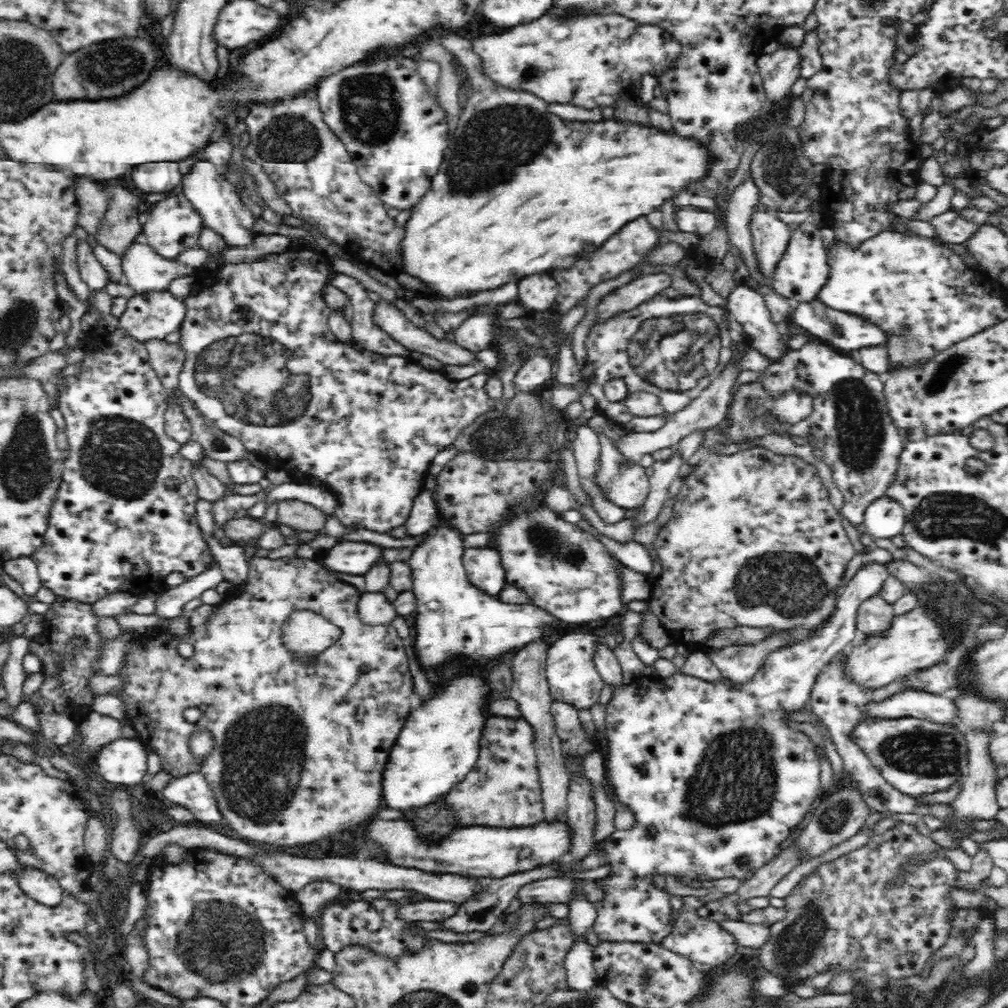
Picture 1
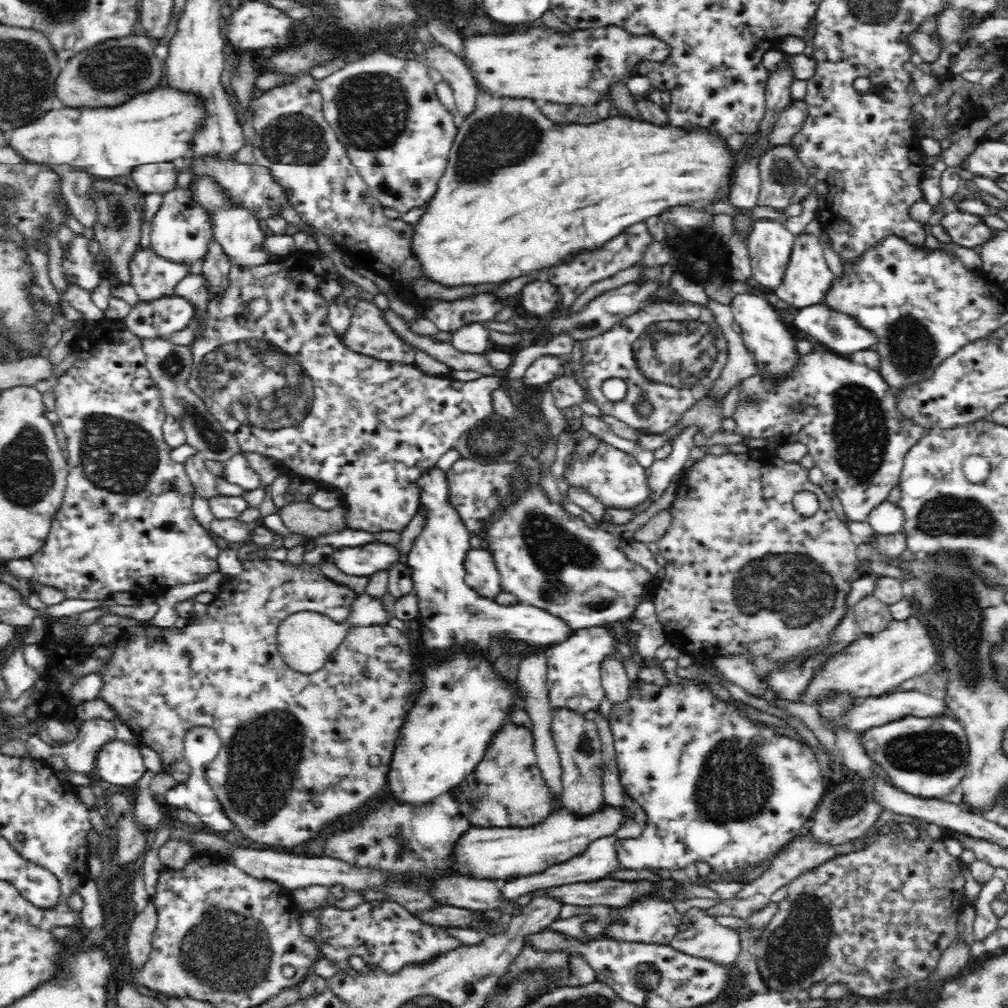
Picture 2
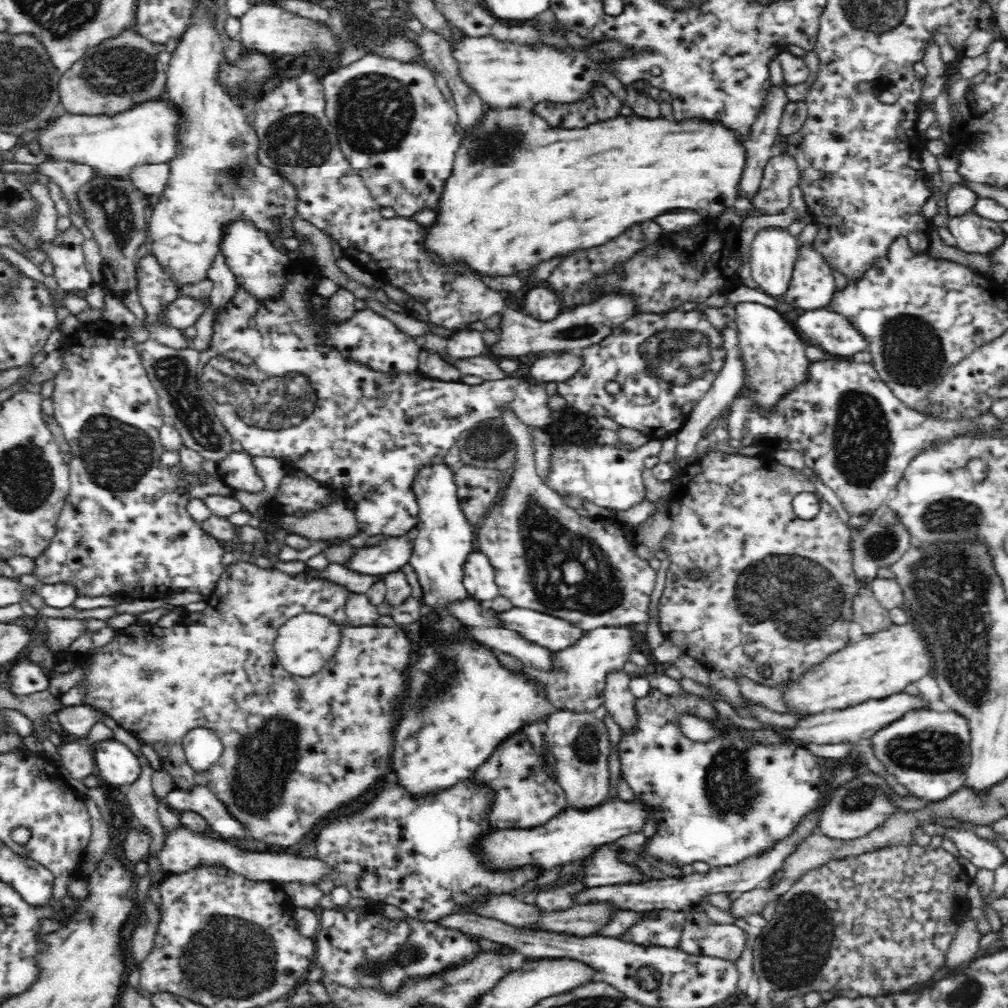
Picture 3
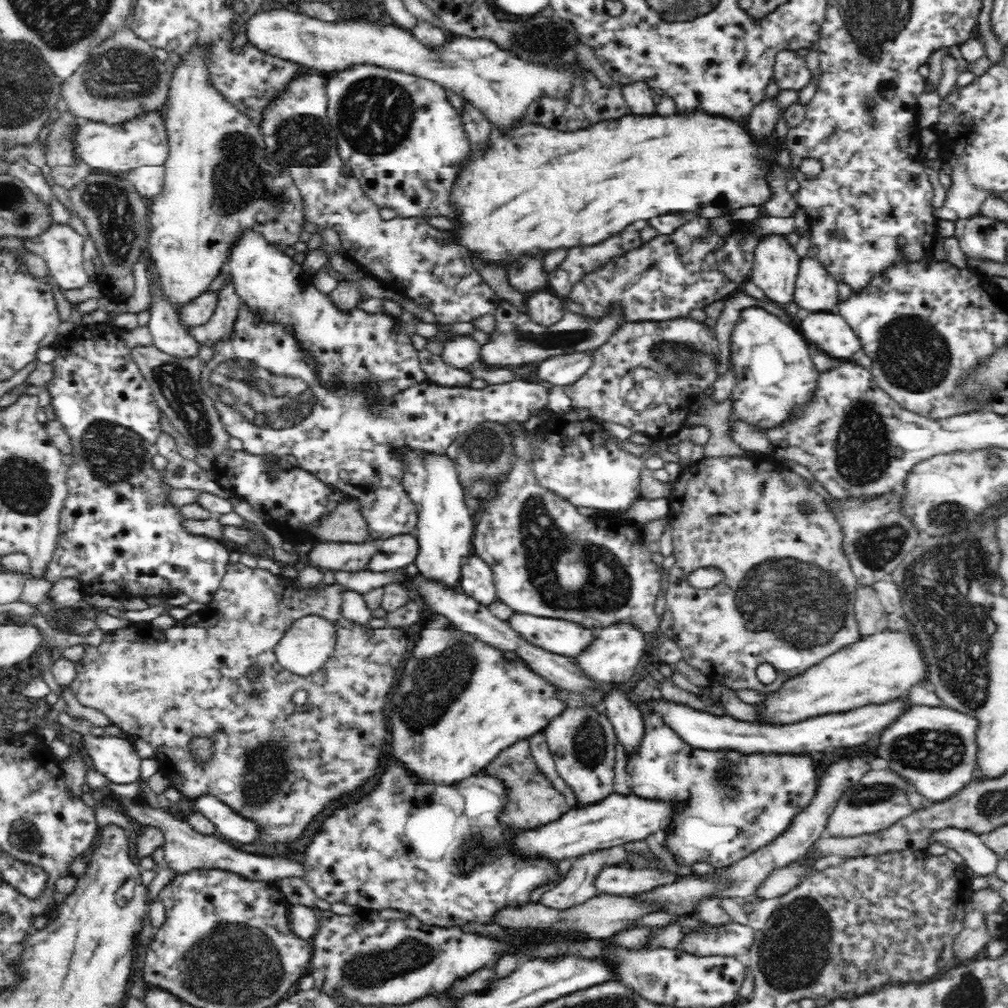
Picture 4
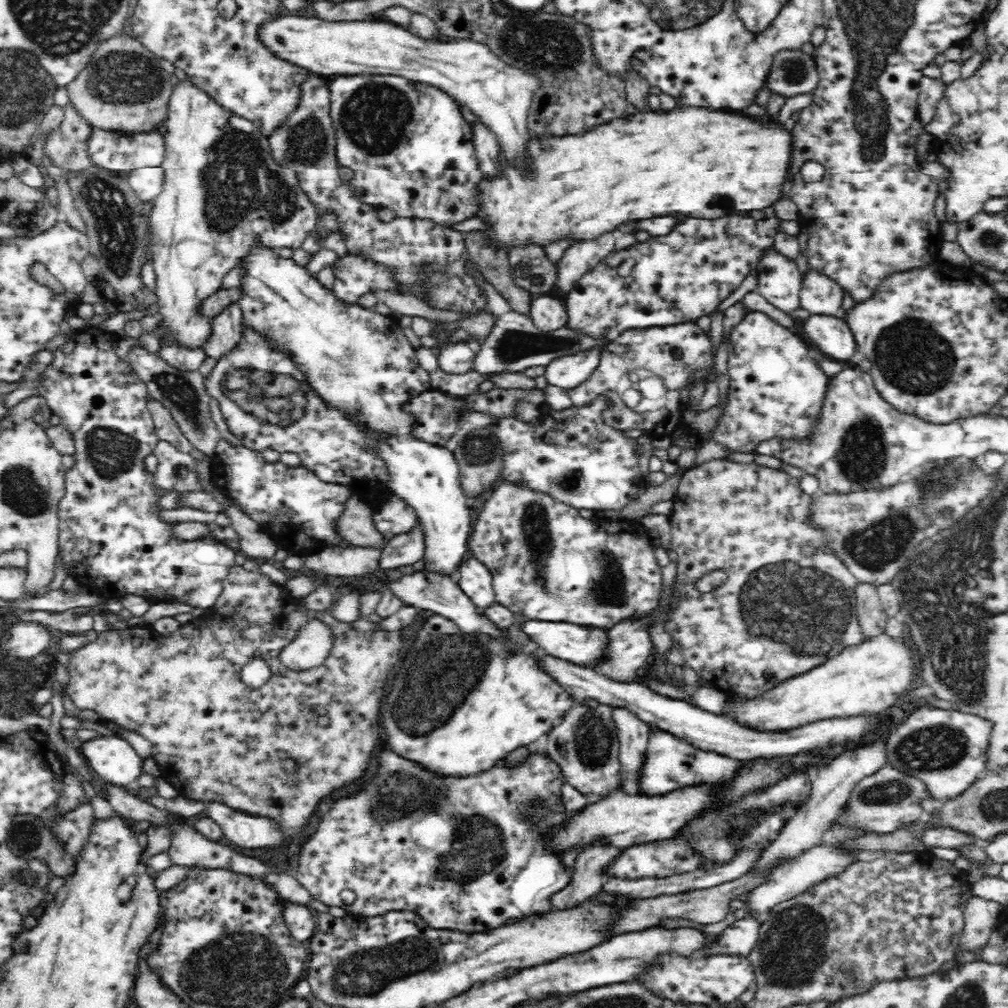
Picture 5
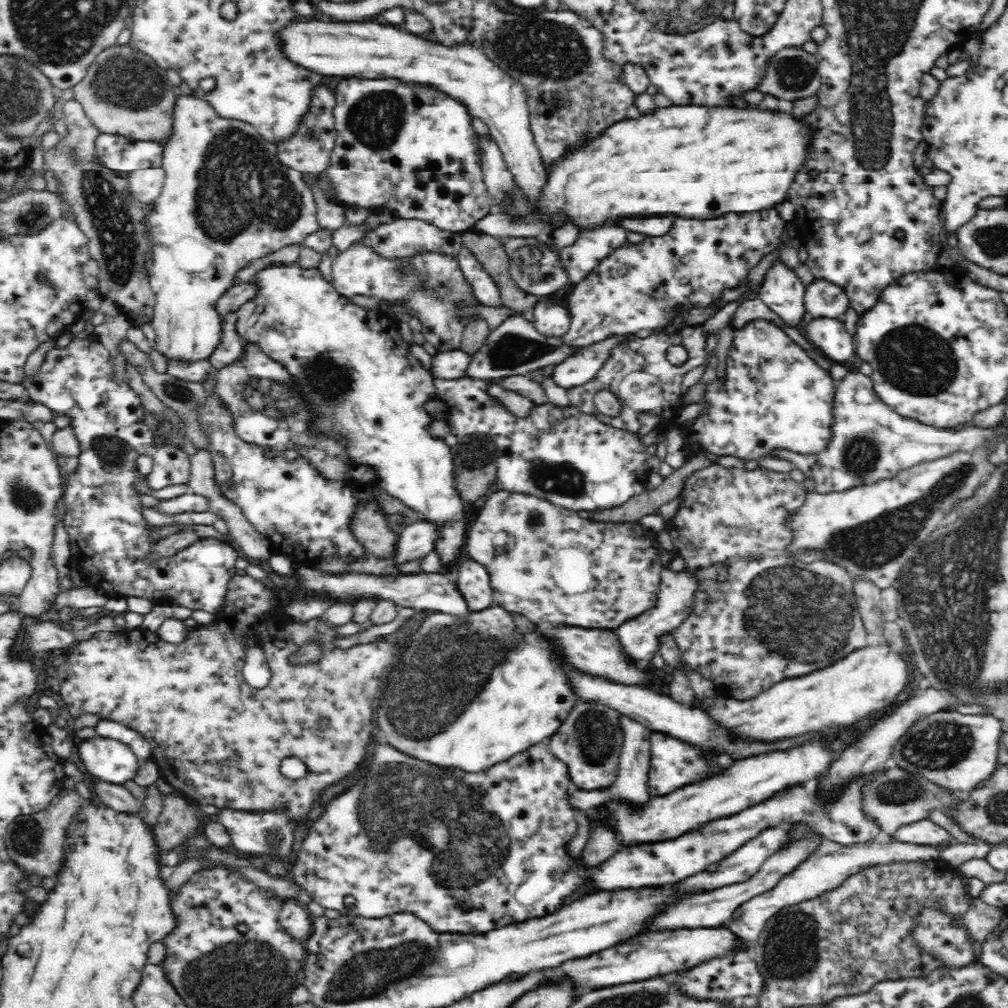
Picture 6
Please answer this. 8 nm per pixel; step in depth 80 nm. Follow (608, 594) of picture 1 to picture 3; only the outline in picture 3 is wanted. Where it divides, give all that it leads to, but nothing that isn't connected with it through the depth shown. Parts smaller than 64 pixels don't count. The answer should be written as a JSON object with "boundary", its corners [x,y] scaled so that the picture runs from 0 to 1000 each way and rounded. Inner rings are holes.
{"boundary":[[[498,404],[496,415],[502,426],[508,430],[514,448],[502,492],[496,500],[492,500],[492,504],[488,504],[488,510],[478,518],[474,528],[474,546],[484,550],[484,554],[488,556],[496,589],[504,591],[509,602],[532,603],[536,607],[544,607],[578,627],[595,622],[641,619],[643,599],[650,583],[652,567],[641,557],[631,553],[628,547],[630,537],[621,537],[621,530],[613,519],[606,515],[589,516],[577,513],[562,500],[556,490],[541,481],[531,465],[526,423],[513,414],[508,404]]]}

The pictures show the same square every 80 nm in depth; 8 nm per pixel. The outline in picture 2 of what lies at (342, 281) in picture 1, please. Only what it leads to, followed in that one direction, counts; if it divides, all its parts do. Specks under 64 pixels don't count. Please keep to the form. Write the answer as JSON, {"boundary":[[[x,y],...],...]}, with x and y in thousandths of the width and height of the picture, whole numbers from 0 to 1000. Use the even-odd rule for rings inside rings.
{"boundary":[[[358,298],[349,307],[345,329],[337,333],[349,348],[364,351],[374,357],[410,361],[413,347],[394,334],[378,313],[373,302]]]}

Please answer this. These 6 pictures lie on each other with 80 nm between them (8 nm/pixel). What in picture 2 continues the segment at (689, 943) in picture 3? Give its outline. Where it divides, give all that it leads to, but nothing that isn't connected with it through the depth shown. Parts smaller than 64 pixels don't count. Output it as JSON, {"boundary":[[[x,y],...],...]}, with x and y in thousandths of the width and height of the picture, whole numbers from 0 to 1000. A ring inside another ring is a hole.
{"boundary":[[[691,900],[685,901],[676,906],[676,914],[673,918],[672,926],[665,933],[664,938],[673,944],[720,958],[727,955],[732,950],[732,946],[734,946],[733,926],[712,917],[709,914],[709,910],[700,909],[697,903]]]}

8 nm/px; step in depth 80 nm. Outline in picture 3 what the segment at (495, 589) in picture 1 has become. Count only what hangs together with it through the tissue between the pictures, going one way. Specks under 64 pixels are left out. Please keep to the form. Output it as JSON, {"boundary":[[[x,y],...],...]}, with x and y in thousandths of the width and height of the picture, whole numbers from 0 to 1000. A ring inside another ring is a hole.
{"boundary":[[[468,547],[460,560],[460,582],[465,589],[476,595],[488,595],[494,591],[494,581],[490,577],[490,563],[482,549]]]}

